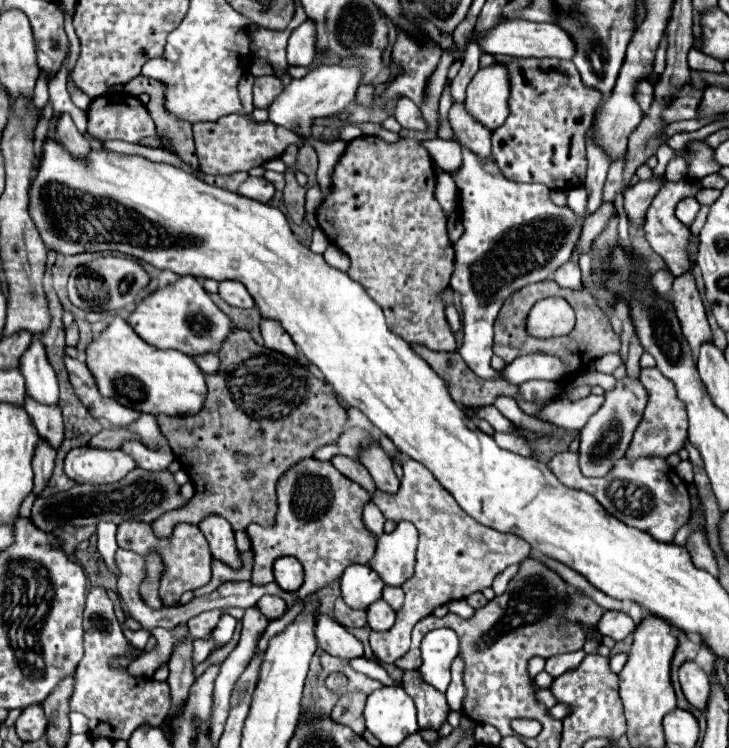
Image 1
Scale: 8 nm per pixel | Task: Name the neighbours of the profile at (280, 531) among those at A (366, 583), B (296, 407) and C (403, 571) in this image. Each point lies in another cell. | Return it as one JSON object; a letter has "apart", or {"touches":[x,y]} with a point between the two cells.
{"A":{"touches":[350,565]},"B":{"touches":[276,495]},"C":{"touches":[373,551]}}

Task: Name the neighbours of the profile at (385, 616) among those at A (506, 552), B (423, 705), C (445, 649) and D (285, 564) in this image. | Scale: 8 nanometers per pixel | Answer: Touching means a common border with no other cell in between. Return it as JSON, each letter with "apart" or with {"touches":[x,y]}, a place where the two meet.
{"A":{"touches":[390,627]},"B":"apart","C":"apart","D":"apart"}

